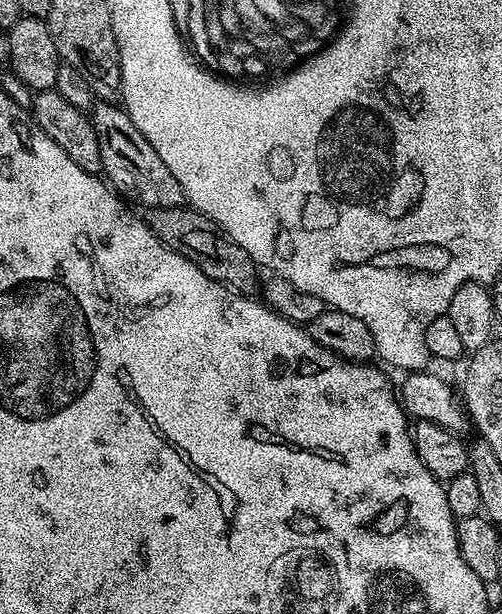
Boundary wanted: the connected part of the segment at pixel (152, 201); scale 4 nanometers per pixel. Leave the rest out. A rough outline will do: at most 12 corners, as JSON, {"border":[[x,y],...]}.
{"border":[[96,101],[89,117],[102,177],[143,208],[184,205],[122,105]]}

